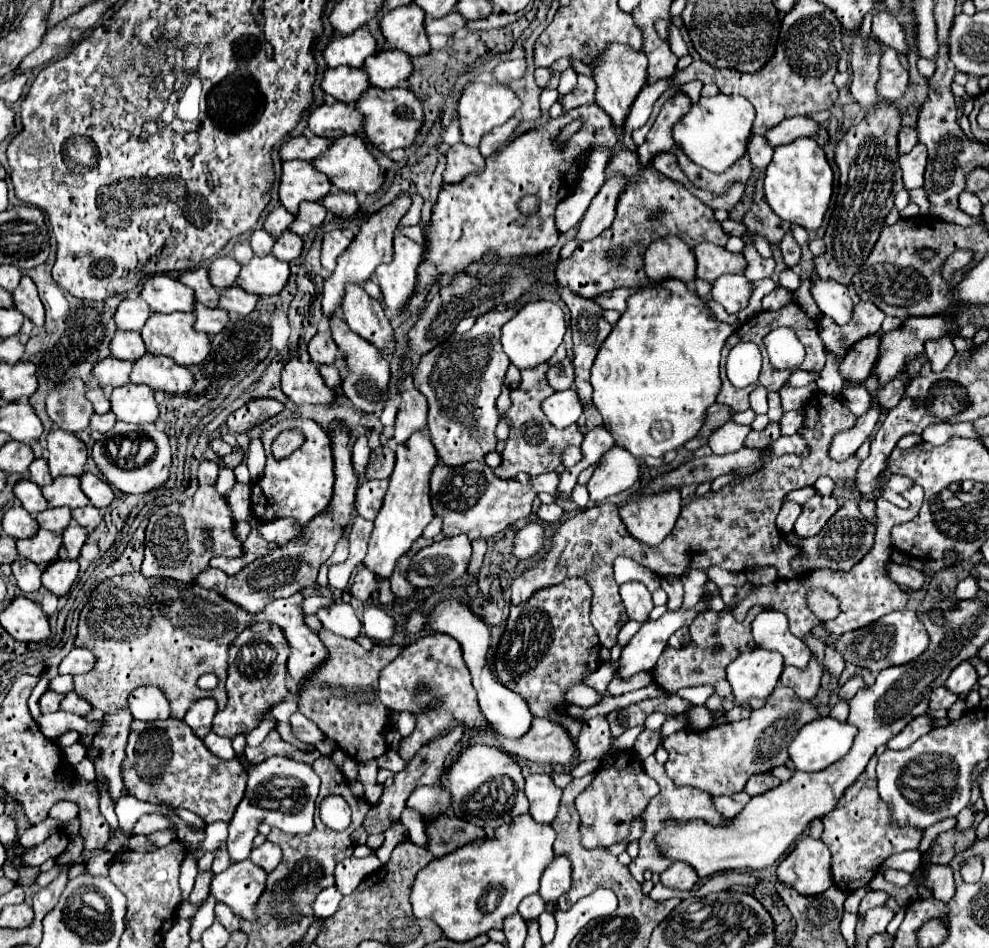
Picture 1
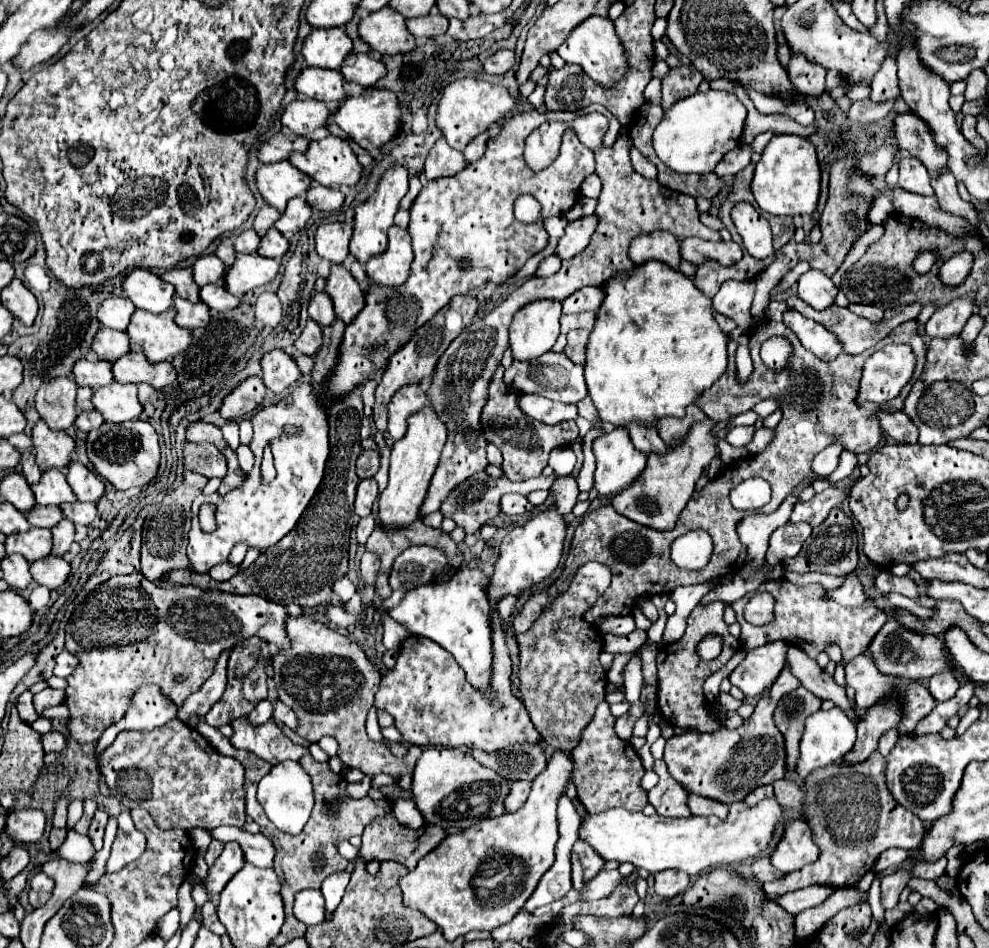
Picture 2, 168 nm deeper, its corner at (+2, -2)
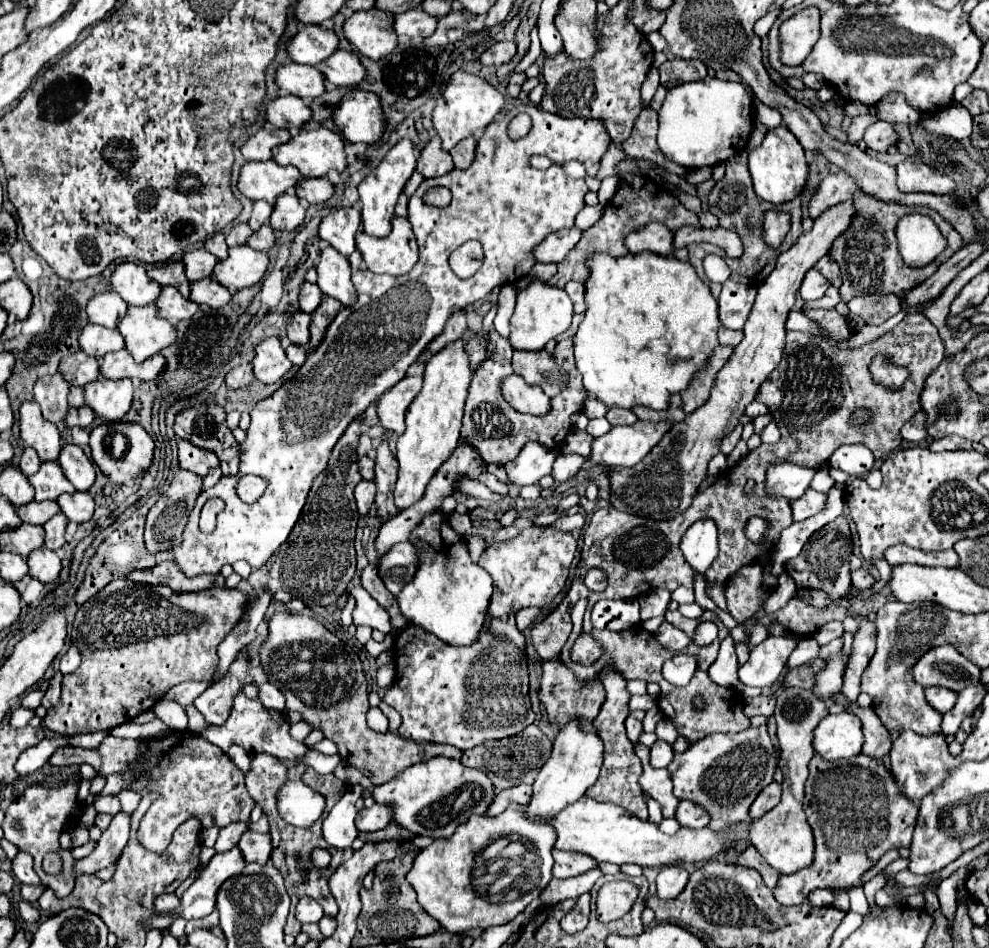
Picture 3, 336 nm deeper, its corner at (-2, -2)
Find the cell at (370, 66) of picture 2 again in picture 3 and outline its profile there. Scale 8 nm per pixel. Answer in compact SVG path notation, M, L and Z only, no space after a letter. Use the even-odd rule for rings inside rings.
M335 51L327 63L319 67L325 79L337 87L357 87L365 79L365 67L351 51Z

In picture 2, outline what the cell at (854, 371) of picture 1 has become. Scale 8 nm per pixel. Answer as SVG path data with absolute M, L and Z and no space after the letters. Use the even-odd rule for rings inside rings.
M789 295L787 305L793 307L795 311L799 311L803 317L809 317L809 319L817 321L817 323L821 323L825 329L829 329L831 333L835 333L837 339L839 339L841 345L843 345L843 353L847 353L847 355L861 355L863 351L867 351L869 347L873 347L877 341L885 339L897 325L901 325L901 323L905 323L905 321L909 321L909 319L915 319L915 317L919 315L919 311L921 311L921 305L919 305L919 303L913 303L913 305L907 305L907 307L895 307L895 309L891 309L891 311L885 311L885 317L883 317L879 323L871 323L871 321L867 321L867 319L857 317L857 315L851 313L847 307L837 307L837 305L833 305L833 307L829 307L829 309L825 309L825 311L815 311L815 309L811 309L809 305L805 305L803 299L799 299L797 295Z

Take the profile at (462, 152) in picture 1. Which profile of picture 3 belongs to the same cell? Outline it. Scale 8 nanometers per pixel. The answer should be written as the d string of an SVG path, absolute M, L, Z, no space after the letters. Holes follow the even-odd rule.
M433 137L421 151L417 161L417 171L423 177L441 177L449 171L453 171L453 161L447 151L441 149L441 141Z

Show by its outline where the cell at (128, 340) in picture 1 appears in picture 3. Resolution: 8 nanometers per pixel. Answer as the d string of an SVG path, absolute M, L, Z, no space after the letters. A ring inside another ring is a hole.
M87 323L79 335L79 349L91 357L101 359L107 353L119 351L125 347L125 339L115 329L105 329L93 323Z

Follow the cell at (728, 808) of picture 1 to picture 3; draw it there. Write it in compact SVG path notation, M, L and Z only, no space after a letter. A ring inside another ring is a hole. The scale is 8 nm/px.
M689 801L679 803L679 809L675 811L675 819L679 821L681 827L691 827L691 829L703 829L709 823L707 811Z

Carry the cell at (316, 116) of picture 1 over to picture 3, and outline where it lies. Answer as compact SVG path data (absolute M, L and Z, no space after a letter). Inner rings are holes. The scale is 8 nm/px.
M295 95L275 97L265 107L267 123L271 123L273 127L279 127L279 129L289 129L289 131L299 129L309 121L309 117L311 117L309 105Z

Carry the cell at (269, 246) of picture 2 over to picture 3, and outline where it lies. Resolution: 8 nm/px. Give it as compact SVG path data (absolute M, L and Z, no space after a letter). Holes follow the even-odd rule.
M263 225L259 231L255 231L251 235L251 239L247 239L247 245L257 249L257 251L267 251L275 245L275 233L269 225Z

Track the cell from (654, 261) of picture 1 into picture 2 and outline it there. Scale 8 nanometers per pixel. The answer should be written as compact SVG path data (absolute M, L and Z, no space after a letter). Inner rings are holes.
M655 231L635 237L629 249L629 257L635 265L643 265L645 261L661 261L673 269L679 269L681 265L679 241L667 231Z

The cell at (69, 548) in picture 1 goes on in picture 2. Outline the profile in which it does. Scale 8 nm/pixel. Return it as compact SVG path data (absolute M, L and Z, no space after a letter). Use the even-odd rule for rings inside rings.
M63 519L63 523L57 523L51 531L53 531L53 551L51 553L55 557L63 557L75 541L75 525Z

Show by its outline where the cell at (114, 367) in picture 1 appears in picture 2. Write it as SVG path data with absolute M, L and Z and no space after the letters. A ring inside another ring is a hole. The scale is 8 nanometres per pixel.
M81 359L81 361L75 363L73 373L75 373L75 381L77 381L79 387L97 389L97 387L103 387L103 385L113 381L111 363L101 361L101 359L97 359L97 361Z

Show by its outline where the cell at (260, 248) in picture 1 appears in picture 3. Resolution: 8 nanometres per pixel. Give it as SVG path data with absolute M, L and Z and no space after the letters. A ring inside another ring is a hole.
M239 223L239 225L235 225L229 233L227 233L227 237L225 237L225 243L229 245L229 247L237 247L237 245L245 245L247 243L247 239L251 237L251 227L247 225L247 223Z

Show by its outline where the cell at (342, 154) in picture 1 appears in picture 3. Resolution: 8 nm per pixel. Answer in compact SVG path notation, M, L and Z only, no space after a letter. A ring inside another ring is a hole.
M315 127L315 129L299 129L297 135L293 135L287 143L275 147L271 161L281 165L293 165L299 169L303 177L323 177L329 169L345 171L347 159L343 151L343 139L339 133L327 129L327 127Z

